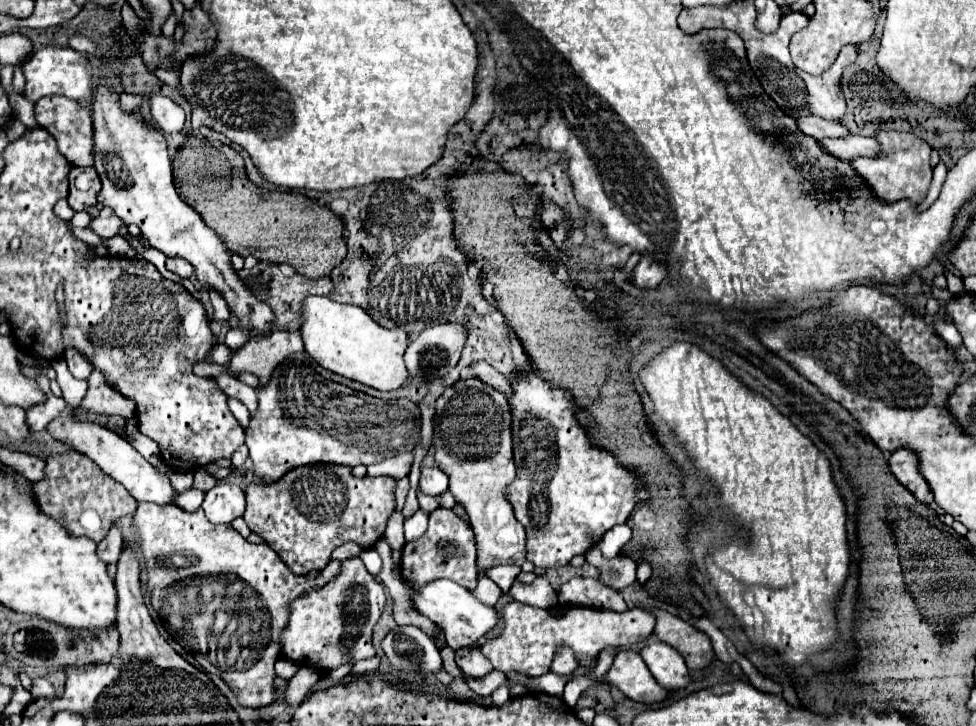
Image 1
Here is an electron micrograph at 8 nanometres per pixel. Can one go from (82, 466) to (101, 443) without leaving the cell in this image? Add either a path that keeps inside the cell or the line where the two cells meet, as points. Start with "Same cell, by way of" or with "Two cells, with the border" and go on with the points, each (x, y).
Two cells, with the border (75, 451), (88, 456), (93, 462), (96, 462), (109, 476), (120, 482), (131, 493), (131, 496), (138, 501)

